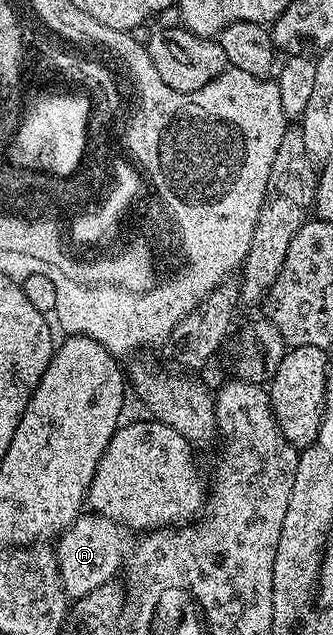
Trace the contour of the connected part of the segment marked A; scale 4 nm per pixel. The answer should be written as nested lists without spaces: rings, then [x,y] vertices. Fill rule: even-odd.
[[[91,511],[81,512],[75,523],[59,534],[60,545],[55,546],[55,551],[60,562],[60,578],[69,599],[90,595],[90,591],[109,584],[119,569],[121,572],[130,549],[128,537],[129,530],[119,521],[111,521]]]

